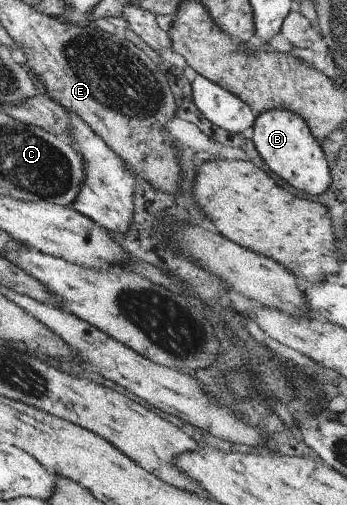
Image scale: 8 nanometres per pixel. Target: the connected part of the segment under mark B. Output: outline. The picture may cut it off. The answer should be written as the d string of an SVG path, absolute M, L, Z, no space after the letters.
M265 110L254 119L251 140L265 166L301 194L315 196L327 190L331 182L331 164L326 161L320 140L313 138L309 126L291 110Z

